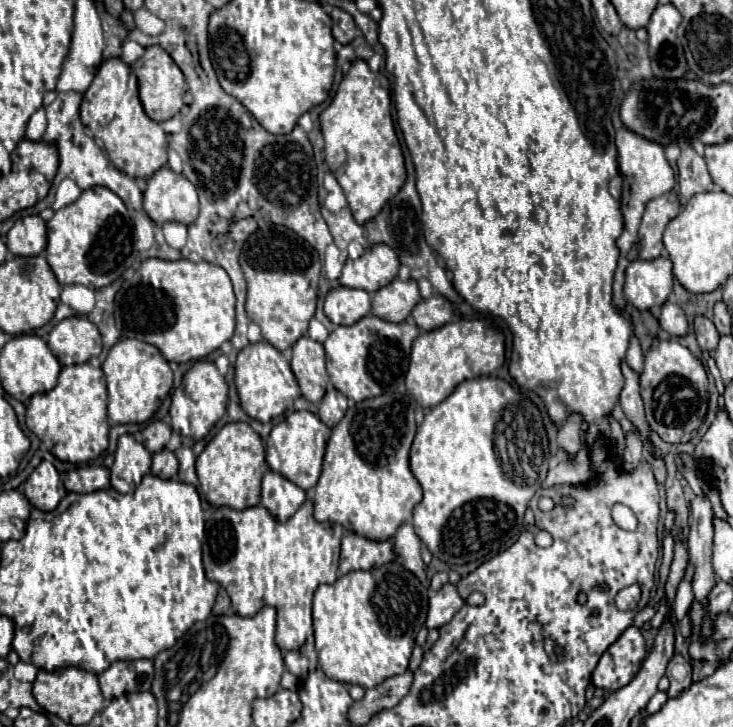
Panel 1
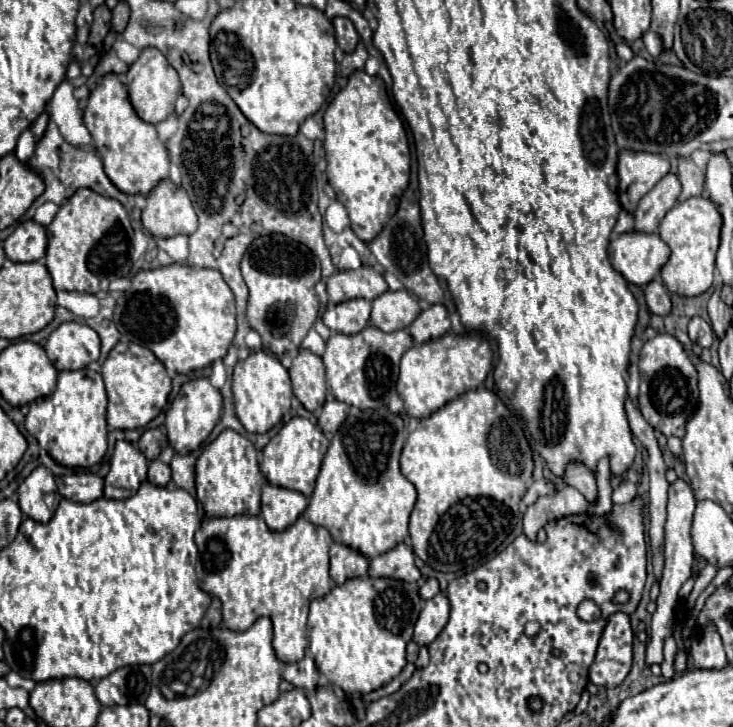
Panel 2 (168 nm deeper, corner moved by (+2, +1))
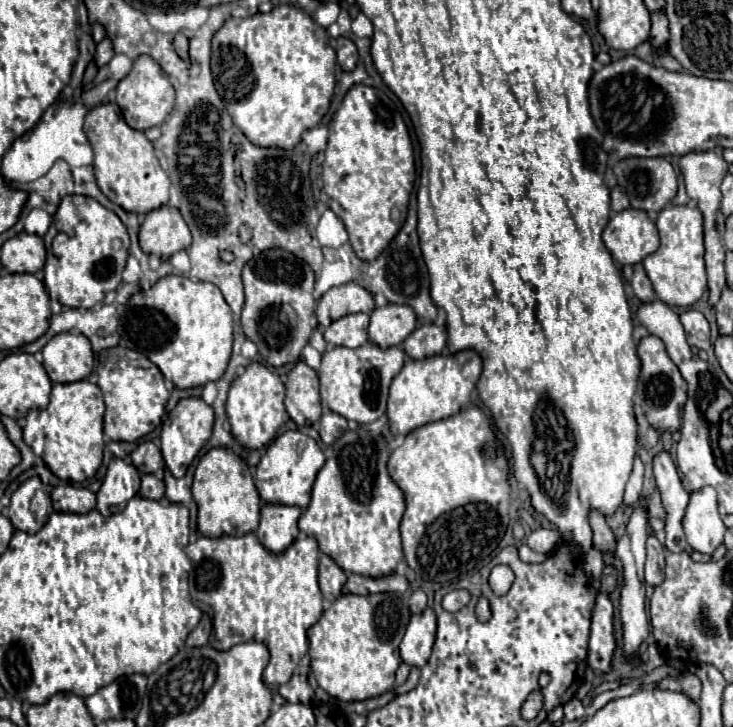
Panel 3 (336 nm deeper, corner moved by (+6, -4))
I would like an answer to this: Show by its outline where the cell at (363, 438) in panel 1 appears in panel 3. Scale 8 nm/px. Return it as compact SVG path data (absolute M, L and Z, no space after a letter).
M347 430L339 440L331 446L331 458L323 464L313 484L313 494L309 506L303 510L299 518L299 528L315 536L323 554L331 556L347 574L363 574L363 576L385 576L391 574L399 560L403 558L399 524L405 512L405 494L391 480L387 472L389 448L385 436L371 436L367 430Z

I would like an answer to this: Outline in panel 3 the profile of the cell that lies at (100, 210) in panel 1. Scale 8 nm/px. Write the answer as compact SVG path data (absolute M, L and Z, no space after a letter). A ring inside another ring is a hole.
M65 196L53 216L53 228L45 234L45 246L47 262L43 268L43 282L49 296L59 300L63 306L93 308L107 296L107 292L121 284L121 274L129 256L127 228L115 212L103 208L95 198ZM85 228L95 228L95 244L85 244L85 240L91 238Z

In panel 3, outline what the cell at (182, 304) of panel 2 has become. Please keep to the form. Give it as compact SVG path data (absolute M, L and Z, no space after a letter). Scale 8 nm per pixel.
M165 276L157 280L149 292L137 292L131 296L129 304L123 308L119 316L119 336L123 338L125 348L145 354L161 374L171 380L177 388L193 388L205 386L209 380L217 380L223 376L233 344L234 323L231 308L225 302L221 290L209 282L193 282L187 276Z

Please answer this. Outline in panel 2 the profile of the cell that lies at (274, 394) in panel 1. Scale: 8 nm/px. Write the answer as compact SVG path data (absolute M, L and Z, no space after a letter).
M265 351L251 353L245 361L239 361L233 371L233 399L237 419L249 433L267 433L273 429L291 407L291 379L279 359Z

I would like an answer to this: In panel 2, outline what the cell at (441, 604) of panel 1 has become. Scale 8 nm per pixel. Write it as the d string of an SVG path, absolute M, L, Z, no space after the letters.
M439 593L433 599L425 601L425 607L419 613L419 619L415 623L413 641L419 647L431 645L447 621L449 621L449 601L447 601L447 595Z

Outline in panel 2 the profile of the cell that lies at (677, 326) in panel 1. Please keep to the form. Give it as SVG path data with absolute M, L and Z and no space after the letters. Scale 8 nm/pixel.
M653 279L647 287L645 287L645 301L649 305L649 309L657 315L667 315L671 311L671 299L669 293L665 289L665 285L661 283L661 279Z

